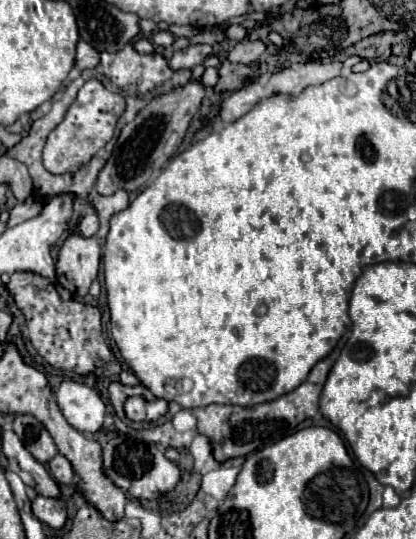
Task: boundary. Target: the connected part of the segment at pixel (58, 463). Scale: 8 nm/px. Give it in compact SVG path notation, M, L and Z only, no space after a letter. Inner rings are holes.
M57 454L57 456L49 462L49 468L51 468L53 478L55 478L59 484L71 484L71 480L73 480L73 466L71 466L71 462L69 462L65 456Z

